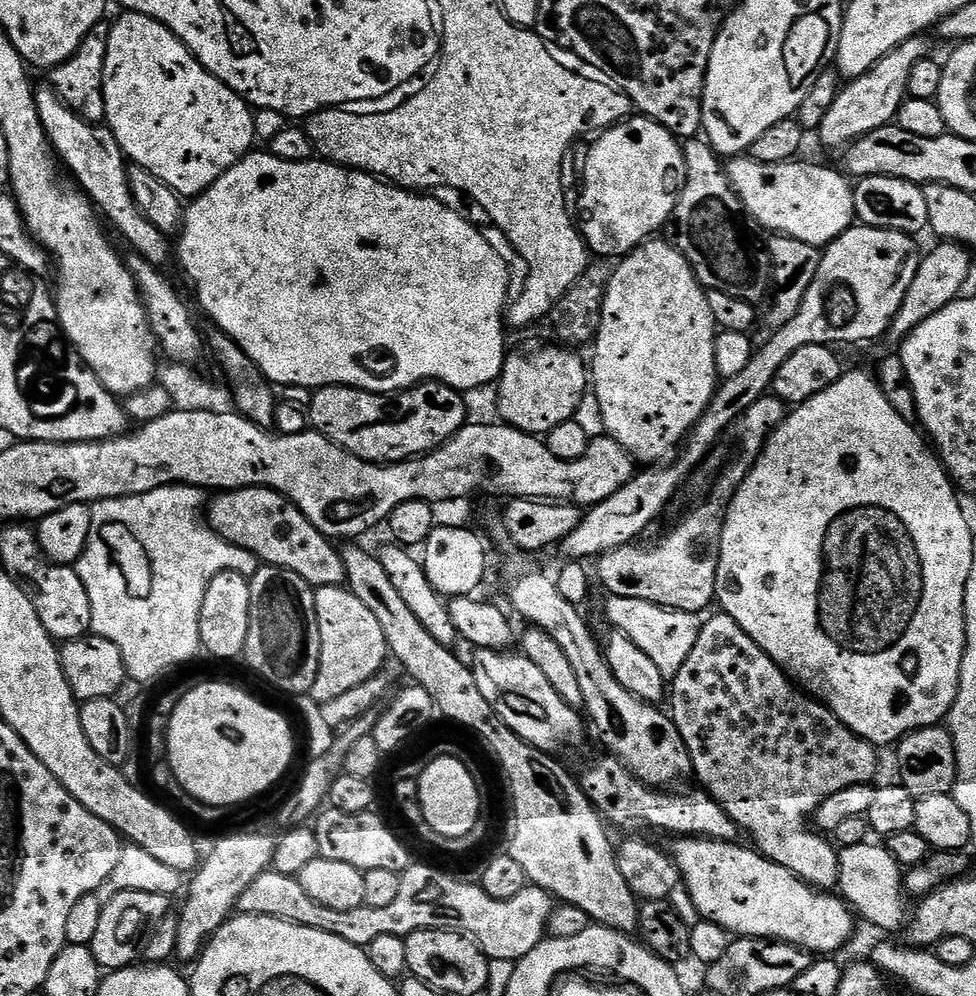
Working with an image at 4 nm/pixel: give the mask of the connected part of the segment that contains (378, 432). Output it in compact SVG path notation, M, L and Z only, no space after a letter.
M425 382L395 394L363 392L361 388L350 388L347 384L331 384L313 391L312 404L306 411L315 431L334 441L344 451L368 460L371 464L398 464L401 460L410 460L414 456L423 456L425 452L432 452L459 428L463 428L467 418L463 395L439 382Z

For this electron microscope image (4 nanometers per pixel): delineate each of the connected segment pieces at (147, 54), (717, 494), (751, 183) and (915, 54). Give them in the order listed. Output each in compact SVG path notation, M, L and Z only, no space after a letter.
M127 10L119 13L121 16L116 21L111 21L108 45L106 46L106 62L104 63L104 120L106 126L118 138L120 149L124 151L125 157L135 167L150 170L150 174L158 177L163 184L169 184L172 189L182 198L195 198L205 192L211 184L222 174L226 174L239 160L253 151L256 131L254 130L253 109L234 90L230 90L218 78L214 78L206 71L192 51L172 33L165 24L159 24L154 18L150 18L141 12L130 12Z
M766 394L758 398L750 410L736 419L734 433L740 443L740 453L720 469L708 500L702 501L689 516L682 517L657 544L639 548L641 545L633 542L599 557L596 572L609 597L641 599L658 607L697 614L703 613L703 608L713 607L725 511L738 486L742 486L746 474L750 474L754 462L762 454L770 433L780 425L785 415L786 405L776 395Z
M732 158L727 161L726 171L745 210L761 228L778 236L827 246L853 227L854 188L843 171L800 163L767 164L751 158Z
M921 34L902 42L890 54L886 54L866 74L857 80L847 81L837 91L834 106L826 113L826 119L818 130L818 137L828 148L843 150L858 138L870 134L879 128L889 127L895 121L901 104L908 96L910 70L918 66L918 62L929 55L932 44L927 35Z

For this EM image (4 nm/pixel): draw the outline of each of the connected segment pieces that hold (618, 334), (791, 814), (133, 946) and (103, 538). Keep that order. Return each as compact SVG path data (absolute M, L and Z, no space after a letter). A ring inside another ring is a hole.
M660 239L645 240L612 268L608 289L602 293L604 305L598 314L600 329L591 349L592 360L590 356L590 388L601 407L604 431L644 466L667 461L683 445L718 387L714 360L718 329L710 314L708 292L676 245Z
M723 614L715 615L709 620L707 618L703 621L694 648L690 650L689 657L686 658L686 662L683 663L677 676L670 681L670 700L672 696L670 715L674 726L678 726L678 734L682 734L682 742L686 742L686 750L690 754L695 779L698 778L704 783L701 784L703 791L710 793L714 802L718 802L718 806L722 806L722 810L726 810L726 814L730 814L737 829L741 833L748 832L749 838L753 840L749 841L755 845L760 855L766 857L767 860L772 860L778 866L786 866L786 870L790 870L790 874L794 874L799 880L809 884L811 888L817 890L835 889L840 883L838 878L840 853L834 847L831 839L825 838L810 827L809 817L815 813L818 806L822 806L822 802L826 802L826 798L830 798L830 794L838 794L838 790L846 790L846 786L872 784L875 781L876 771L880 768L880 760L876 757L877 745L872 744L869 740L864 740L861 736L855 736L825 704L821 704L819 700L797 687L789 677L785 676L784 671L756 645L754 638L750 638L750 634L746 634L746 630L742 630L742 626L738 626L738 622L734 622L734 618Z
M142 890L114 894L114 898L103 901L98 930L95 931L90 945L101 969L115 970L135 965L143 957L146 942L154 938L154 930L158 930L158 922L169 916L168 904L170 904L169 897L160 892L146 894Z
M167 484L158 490L150 490L141 496L123 496L117 500L98 500L91 505L92 521L90 522L90 534L80 559L74 567L76 573L82 578L82 586L86 586L86 594L90 594L90 614L92 615L92 632L97 636L106 638L118 646L122 654L122 662L126 666L129 677L136 680L156 680L167 668L176 668L187 660L192 660L196 655L201 655L200 643L200 615L202 614L202 602L206 598L206 590L210 582L219 572L237 572L251 578L256 573L258 561L254 554L226 542L218 533L206 526L202 513L206 508L206 492L203 488L191 488L189 484Z

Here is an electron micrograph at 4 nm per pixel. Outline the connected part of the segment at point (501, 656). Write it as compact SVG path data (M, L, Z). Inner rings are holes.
M478 648L471 653L470 667L474 682L478 682L478 690L482 690L482 698L490 702L492 709L502 718L502 722L506 722L506 726L510 726L510 730L514 730L514 734L538 750L556 754L559 748L572 748L582 743L584 724L586 728L585 717L570 707L562 694L554 690L554 686L550 686L546 674L542 674L542 670L538 670L530 658L513 652Z

